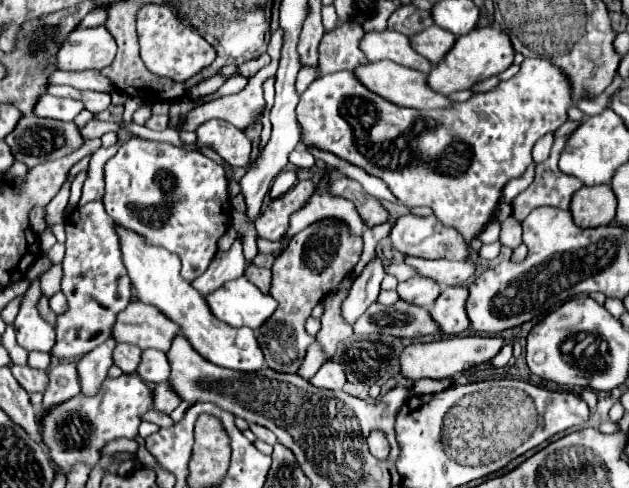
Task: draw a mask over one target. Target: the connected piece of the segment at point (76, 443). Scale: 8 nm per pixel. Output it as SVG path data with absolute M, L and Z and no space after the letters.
M122 374L120 378L106 378L96 396L74 396L72 400L52 408L42 418L42 440L48 448L48 456L64 472L74 462L86 462L94 466L100 458L98 450L114 438L134 438L138 434L140 414L153 409L152 390L136 374Z

